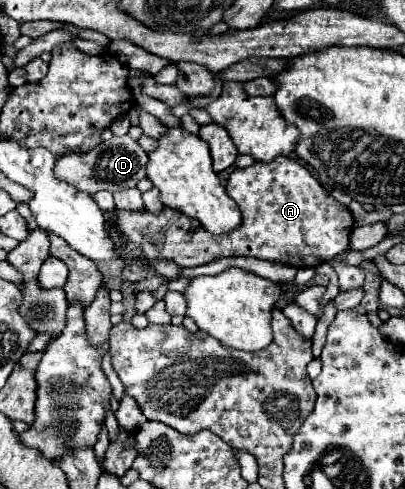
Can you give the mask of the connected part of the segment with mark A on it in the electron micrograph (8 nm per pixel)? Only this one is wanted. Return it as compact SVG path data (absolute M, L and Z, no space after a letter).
M275 157L271 163L235 169L227 181L227 193L243 213L243 223L227 235L211 235L195 219L169 207L157 215L117 211L117 227L129 239L127 255L133 261L171 259L179 267L197 267L219 257L257 257L293 267L317 267L349 249L351 211L337 203L295 159Z

